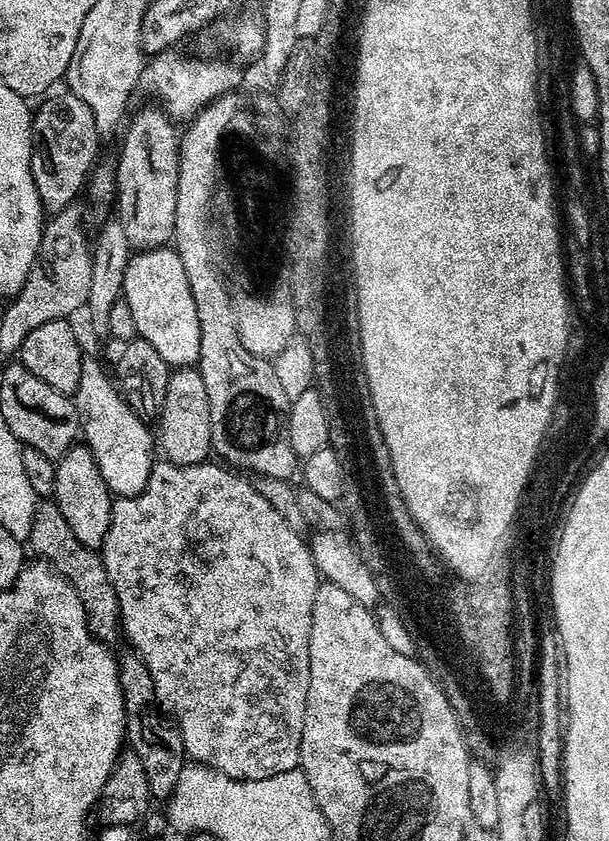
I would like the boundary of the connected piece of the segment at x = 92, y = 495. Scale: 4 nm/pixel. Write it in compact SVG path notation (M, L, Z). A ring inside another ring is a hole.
M73 445L71 450L57 461L54 502L62 510L62 516L69 522L74 536L84 546L93 550L103 547L112 521L114 498L87 445Z

